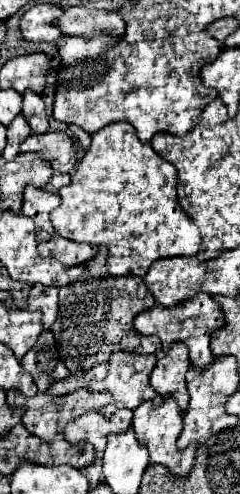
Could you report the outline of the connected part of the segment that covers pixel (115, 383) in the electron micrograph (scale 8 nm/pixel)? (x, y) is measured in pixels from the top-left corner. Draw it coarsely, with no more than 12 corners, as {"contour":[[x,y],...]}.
{"contour":[[116,347],[108,375],[90,391],[110,391],[114,401],[100,409],[136,409],[160,397],[148,381],[156,355]]}

